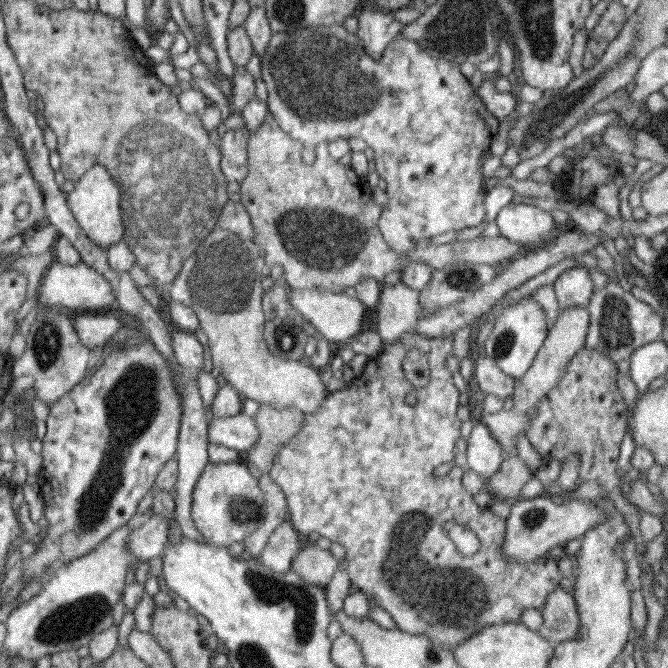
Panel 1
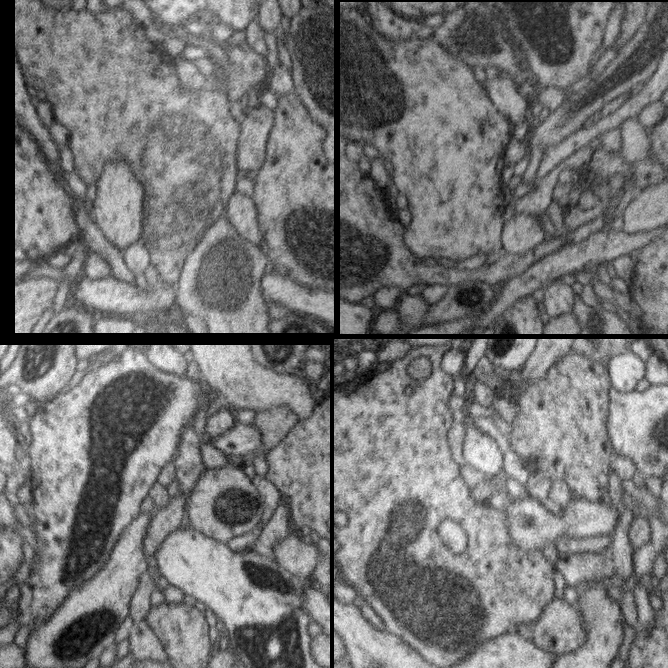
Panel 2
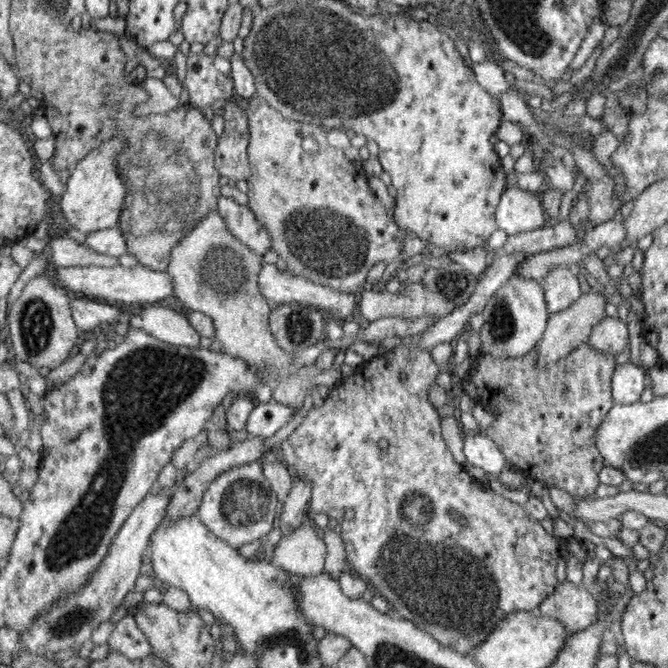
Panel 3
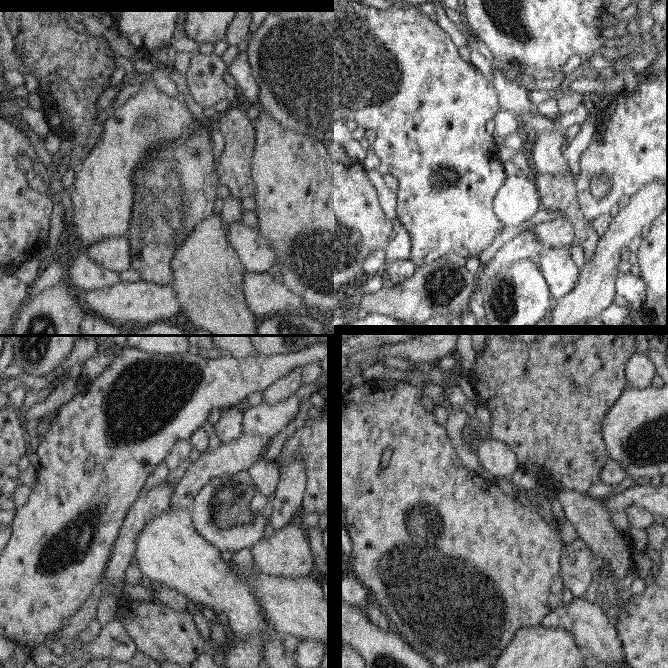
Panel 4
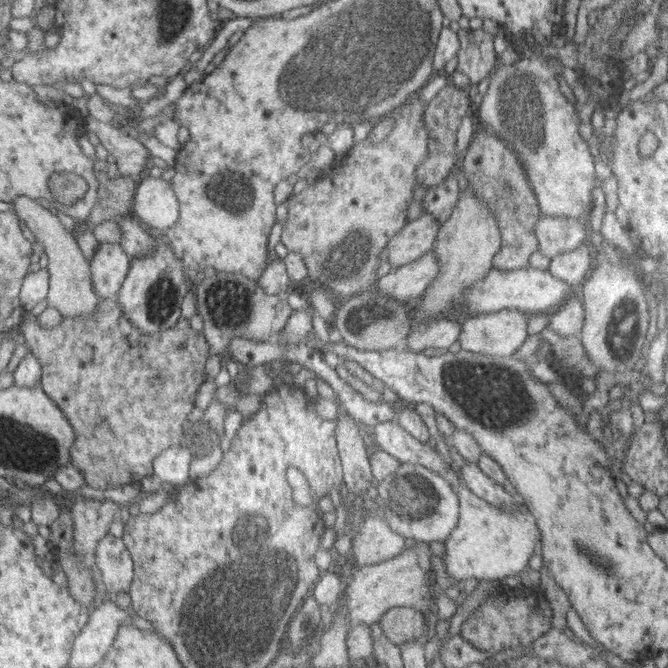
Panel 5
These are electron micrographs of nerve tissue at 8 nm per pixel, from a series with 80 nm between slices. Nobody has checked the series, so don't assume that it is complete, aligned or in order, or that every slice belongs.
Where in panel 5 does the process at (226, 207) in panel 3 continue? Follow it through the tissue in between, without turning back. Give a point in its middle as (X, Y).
(413, 241)

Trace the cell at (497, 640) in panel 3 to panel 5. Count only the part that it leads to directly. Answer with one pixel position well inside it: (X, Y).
(145, 659)

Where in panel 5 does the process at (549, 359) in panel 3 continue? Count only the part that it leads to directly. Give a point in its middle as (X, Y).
(70, 289)

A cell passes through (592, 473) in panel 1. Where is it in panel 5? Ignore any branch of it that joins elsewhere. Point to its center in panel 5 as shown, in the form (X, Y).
(123, 393)

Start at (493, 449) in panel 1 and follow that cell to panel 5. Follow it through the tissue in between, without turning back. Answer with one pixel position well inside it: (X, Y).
(172, 468)

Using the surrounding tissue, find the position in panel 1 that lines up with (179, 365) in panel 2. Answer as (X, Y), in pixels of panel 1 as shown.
(191, 351)

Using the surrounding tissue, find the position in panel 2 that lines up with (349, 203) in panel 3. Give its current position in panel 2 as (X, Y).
(358, 218)

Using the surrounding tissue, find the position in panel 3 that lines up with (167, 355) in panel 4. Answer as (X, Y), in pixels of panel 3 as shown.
(175, 344)

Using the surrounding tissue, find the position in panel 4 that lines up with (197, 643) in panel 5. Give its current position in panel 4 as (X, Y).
(488, 635)

